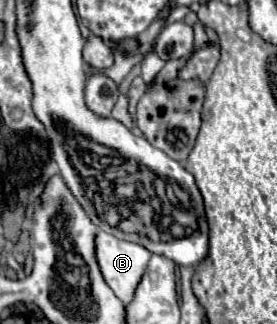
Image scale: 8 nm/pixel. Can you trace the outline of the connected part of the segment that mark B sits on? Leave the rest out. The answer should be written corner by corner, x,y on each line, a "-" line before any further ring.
101,231
95,239
95,255
105,283
123,303
129,303
151,253
137,243

